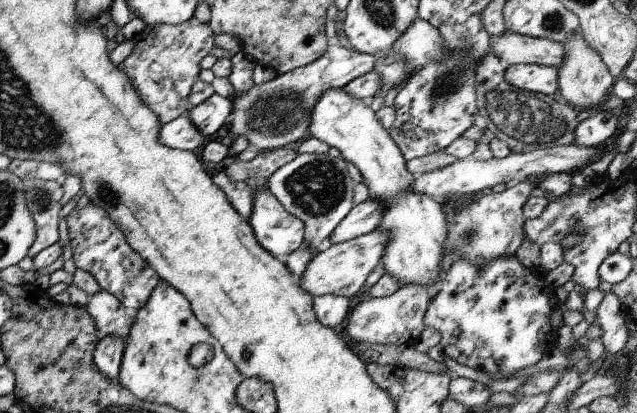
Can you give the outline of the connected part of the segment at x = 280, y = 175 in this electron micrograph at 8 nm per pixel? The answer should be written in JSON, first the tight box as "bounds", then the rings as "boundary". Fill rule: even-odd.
{"bounds":[266,154,353,281],"boundary":[[[297,154],[291,162],[278,168],[266,179],[268,191],[278,203],[295,218],[303,223],[303,242],[299,249],[286,256],[286,268],[298,281],[306,264],[311,260],[312,250],[317,252],[338,222],[350,212],[352,207],[353,181],[348,176],[346,162],[339,156],[330,158],[325,154]]]}

